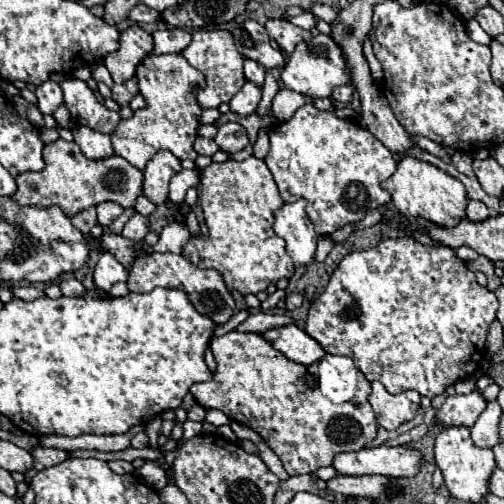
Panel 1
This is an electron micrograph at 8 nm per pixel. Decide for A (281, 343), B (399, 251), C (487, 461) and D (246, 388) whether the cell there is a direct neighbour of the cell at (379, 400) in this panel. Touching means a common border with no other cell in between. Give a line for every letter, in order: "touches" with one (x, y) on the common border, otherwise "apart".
A: apart
B: touches (396, 393)
C: apart
D: touches (371, 405)

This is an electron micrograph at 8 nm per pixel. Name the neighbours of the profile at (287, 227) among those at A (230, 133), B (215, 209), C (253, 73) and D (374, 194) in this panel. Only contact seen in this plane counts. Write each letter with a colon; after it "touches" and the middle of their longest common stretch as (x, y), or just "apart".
A: apart
B: touches (281, 237)
C: apart
D: touches (306, 212)

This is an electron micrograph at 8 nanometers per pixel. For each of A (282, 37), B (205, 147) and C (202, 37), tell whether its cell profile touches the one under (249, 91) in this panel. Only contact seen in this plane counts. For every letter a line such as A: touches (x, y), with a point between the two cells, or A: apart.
A: apart
B: apart
C: touches (237, 91)

